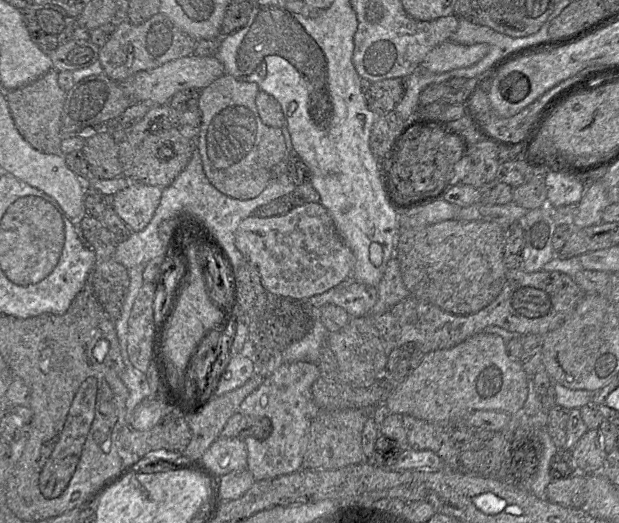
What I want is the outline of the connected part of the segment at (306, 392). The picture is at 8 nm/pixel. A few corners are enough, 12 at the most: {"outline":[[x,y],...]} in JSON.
{"outline":[[317,363],[278,366],[240,404],[255,481],[300,470]]}

